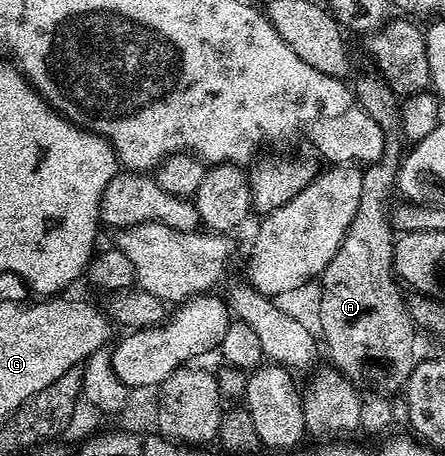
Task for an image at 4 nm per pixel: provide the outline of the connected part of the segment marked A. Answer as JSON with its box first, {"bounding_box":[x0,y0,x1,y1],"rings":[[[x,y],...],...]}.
{"bounding_box":[319,72,417,396],"rings":[[[378,72],[354,83],[353,93],[368,119],[383,129],[381,156],[363,170],[357,216],[353,216],[333,260],[323,269],[319,326],[336,369],[350,382],[363,388],[372,386],[380,395],[390,396],[406,387],[417,361],[417,327],[407,311],[404,291],[393,275],[396,235],[389,221],[389,208],[387,210],[387,201],[391,198],[391,190],[393,194],[396,189],[399,163],[405,153],[401,98]]]}

